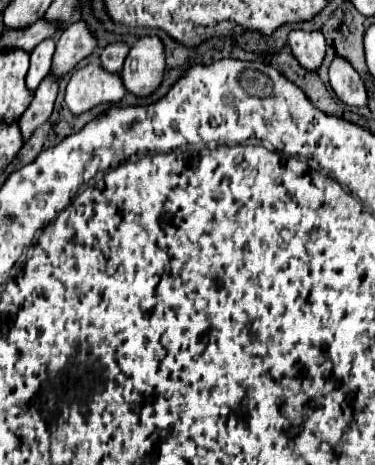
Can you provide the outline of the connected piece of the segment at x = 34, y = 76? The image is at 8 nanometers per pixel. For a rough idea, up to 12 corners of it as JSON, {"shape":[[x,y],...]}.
{"shape":[[54,38],[42,40],[30,54],[26,84],[30,90],[52,68]]}

